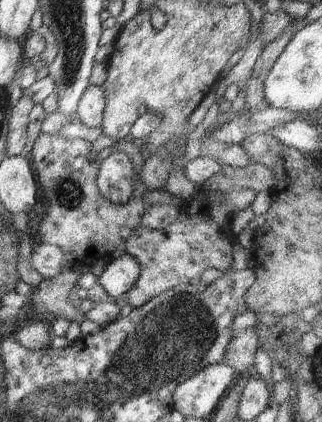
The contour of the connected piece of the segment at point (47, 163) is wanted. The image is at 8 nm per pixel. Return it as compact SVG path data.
M41 133L29 153L29 160L35 166L39 186L47 200L46 215L38 228L41 242L61 248L69 264L91 267L100 258L111 260L115 250L124 250L123 244L127 241L129 232L139 227L145 214L131 212L132 205L128 201L119 205L113 204L97 189L96 180L101 163L112 153L119 151L127 154L133 164L133 174L140 174L146 152L140 143L129 138L116 141L112 147L95 154L92 142Z

